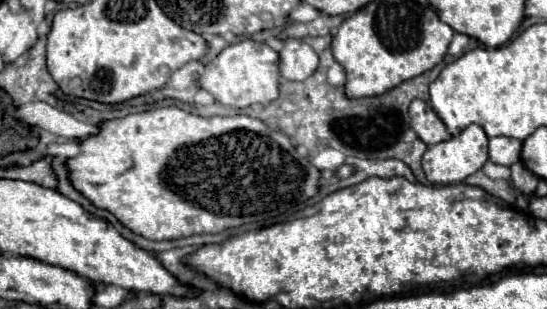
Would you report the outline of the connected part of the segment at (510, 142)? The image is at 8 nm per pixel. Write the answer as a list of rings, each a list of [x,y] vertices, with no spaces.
[[[507,136],[489,138],[489,160],[495,164],[511,166],[511,164],[519,162],[521,146],[523,146],[523,142],[517,138],[507,138]]]

